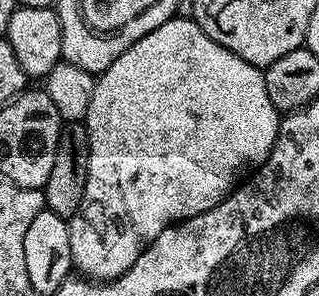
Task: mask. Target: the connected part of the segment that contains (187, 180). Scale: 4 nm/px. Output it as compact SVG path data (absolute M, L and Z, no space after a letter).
M174 16L157 28L149 32L131 44L129 48L109 68L99 74L94 81L91 92L91 104L87 104L87 112L84 116L84 124L89 137L89 163L87 164L87 188L83 196L83 204L78 208L76 214L68 219L69 235L71 236L71 256L73 265L82 275L93 280L108 280L118 278L151 243L163 228L175 225L176 222L187 220L191 216L199 216L211 208L215 208L230 190L238 185L239 180L262 166L267 159L271 148L275 144L277 134L281 131L282 115L271 104L271 96L267 96L267 84L265 75L260 69L247 60L239 60L235 52L223 48L211 36L199 28L199 24L189 16Z

